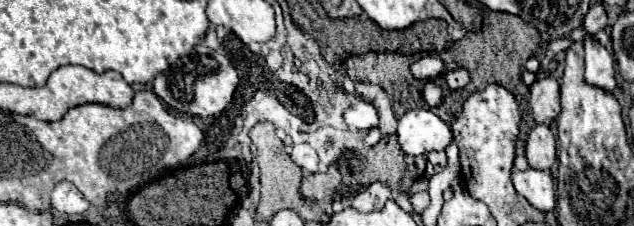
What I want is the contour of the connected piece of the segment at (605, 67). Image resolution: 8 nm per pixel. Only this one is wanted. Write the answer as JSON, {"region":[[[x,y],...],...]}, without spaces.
{"region":[[[592,35],[584,39],[584,49],[586,49],[586,83],[612,91],[616,87],[614,57]]]}

